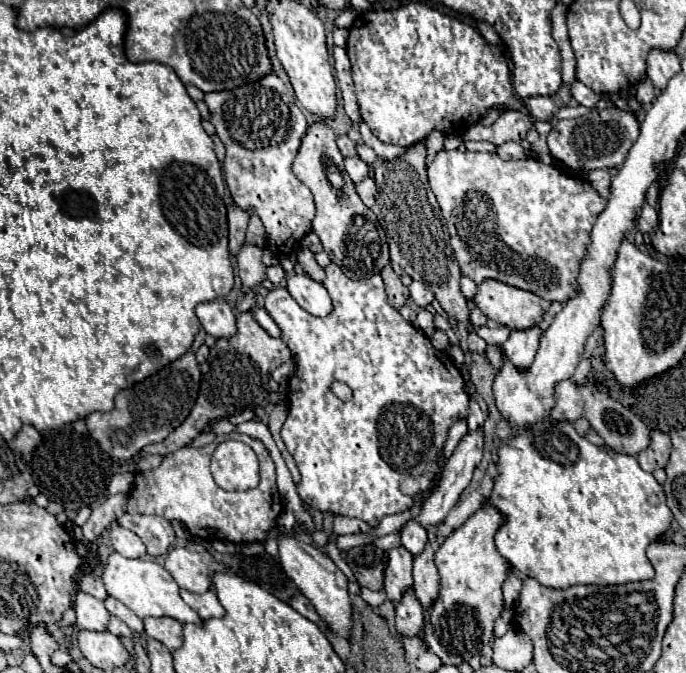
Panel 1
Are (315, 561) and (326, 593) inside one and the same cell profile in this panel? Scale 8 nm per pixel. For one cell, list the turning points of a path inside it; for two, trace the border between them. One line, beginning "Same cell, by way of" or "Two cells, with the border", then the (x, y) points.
Same cell, by way of (326, 575)

